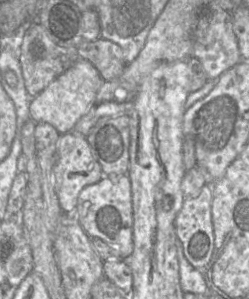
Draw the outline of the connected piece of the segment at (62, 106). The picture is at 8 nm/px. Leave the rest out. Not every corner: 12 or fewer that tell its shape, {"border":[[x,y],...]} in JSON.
{"border":[[79,58],[30,102],[30,117],[74,130],[105,80]]}

